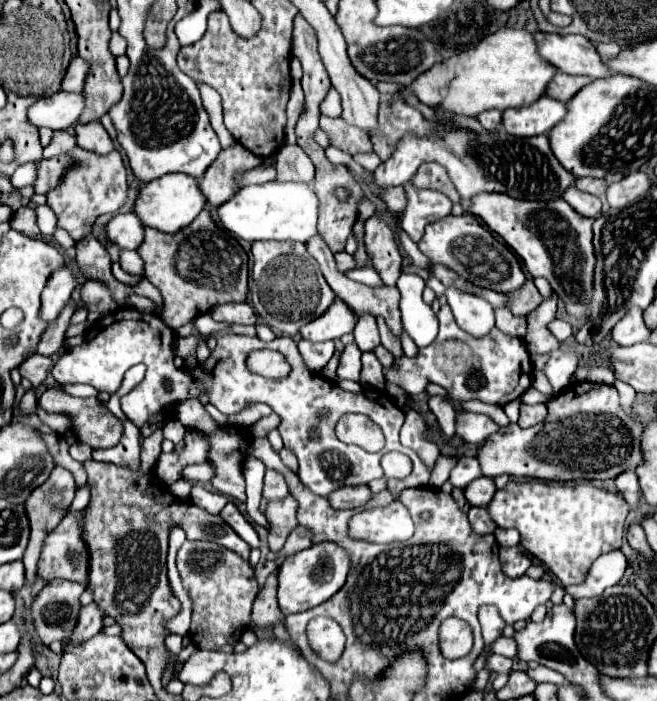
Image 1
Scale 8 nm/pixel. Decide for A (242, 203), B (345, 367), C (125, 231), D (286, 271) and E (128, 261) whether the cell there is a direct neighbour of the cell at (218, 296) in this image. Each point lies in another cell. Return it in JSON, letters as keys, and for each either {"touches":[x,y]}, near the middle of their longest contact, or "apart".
{"A":{"touches":[229,232]},"B":"apart","C":{"touches":[144,238]},"D":{"touches":[248,289]},"E":{"touches":[141,259]}}

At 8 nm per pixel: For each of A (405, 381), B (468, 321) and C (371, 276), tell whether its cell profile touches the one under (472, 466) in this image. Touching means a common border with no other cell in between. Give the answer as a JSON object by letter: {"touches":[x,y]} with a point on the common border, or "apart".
{"A":"apart","B":"apart","C":"apart"}

